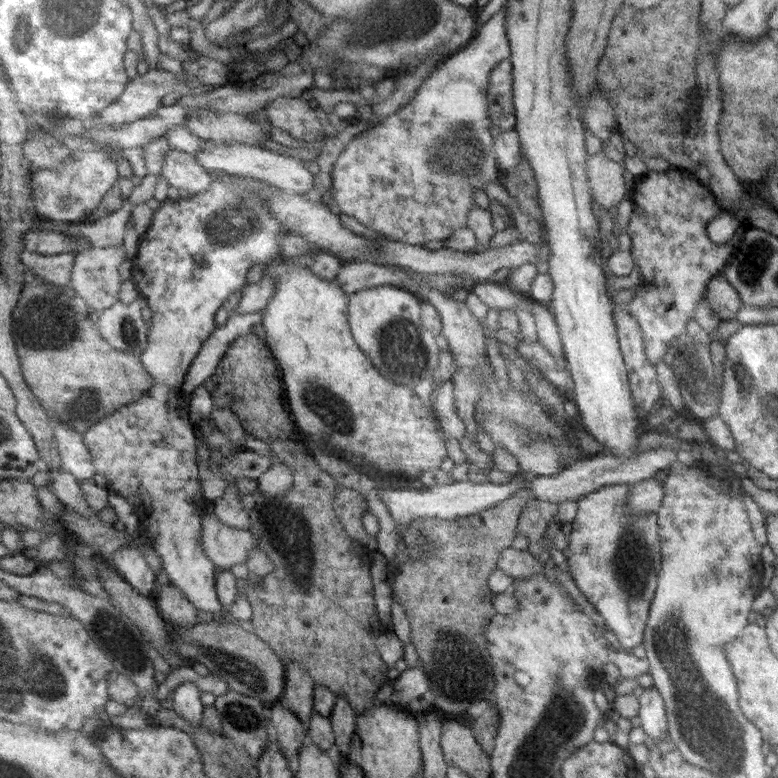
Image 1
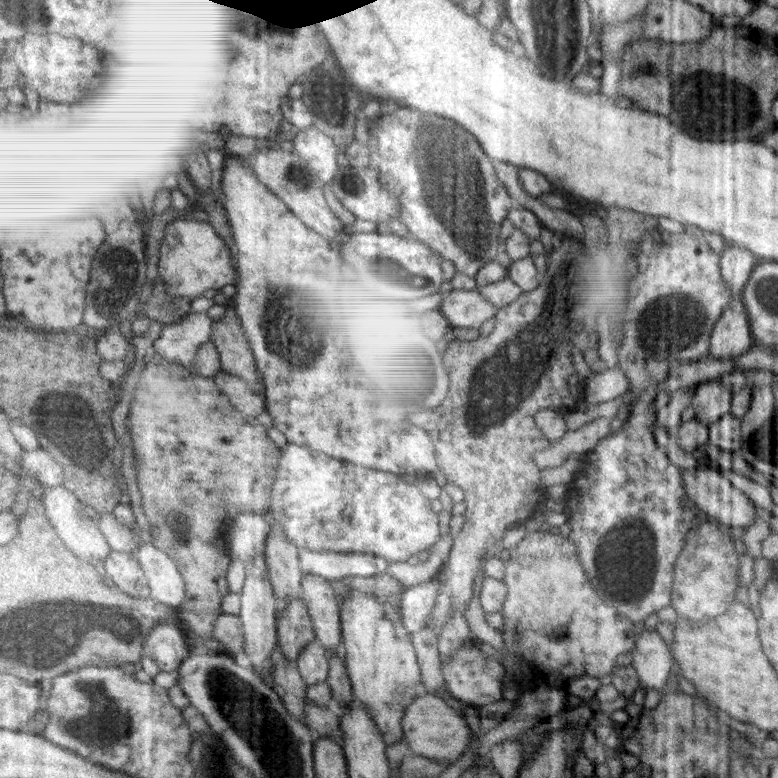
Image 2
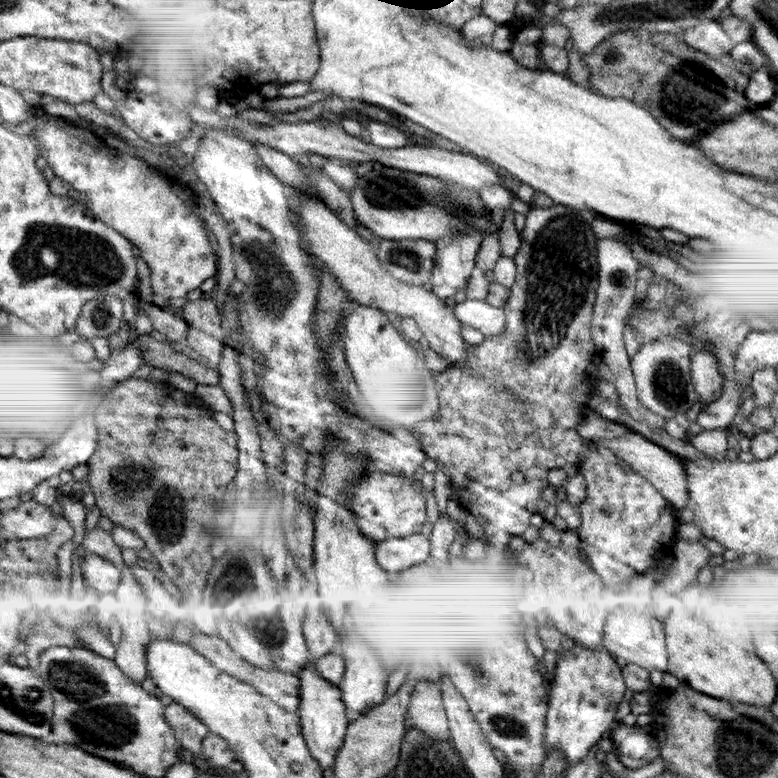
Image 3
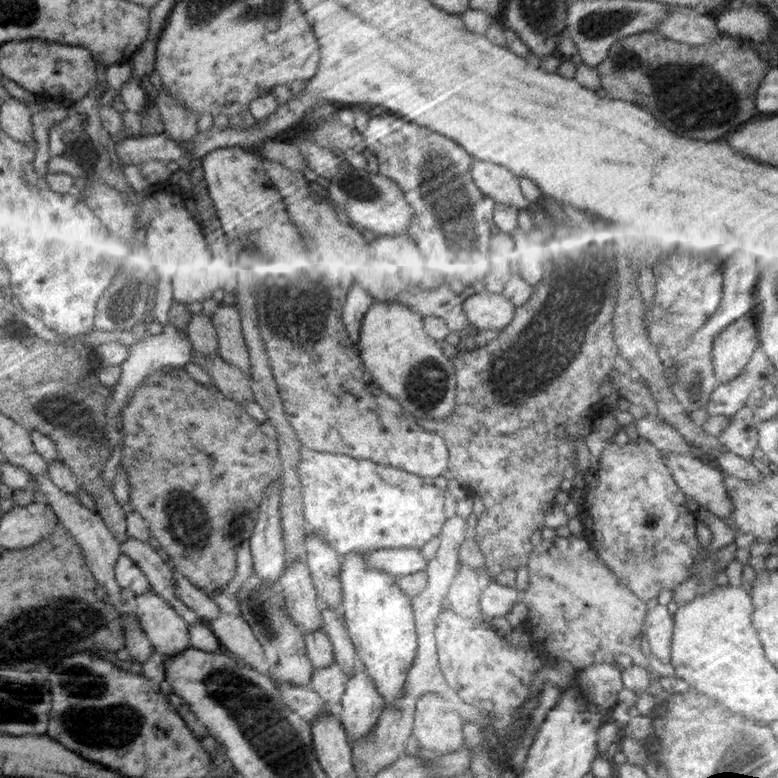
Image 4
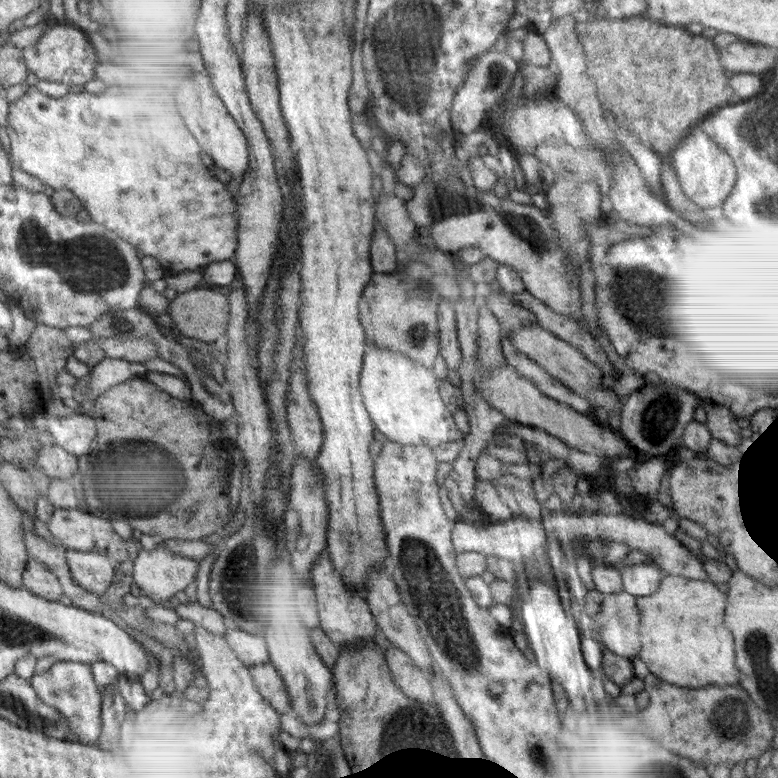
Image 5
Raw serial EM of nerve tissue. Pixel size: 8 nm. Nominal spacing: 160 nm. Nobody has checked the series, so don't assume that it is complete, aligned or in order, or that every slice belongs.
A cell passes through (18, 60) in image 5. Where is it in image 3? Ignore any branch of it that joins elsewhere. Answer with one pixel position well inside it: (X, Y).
(13, 108)

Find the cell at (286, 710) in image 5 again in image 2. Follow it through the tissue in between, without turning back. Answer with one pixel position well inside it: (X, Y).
(229, 630)

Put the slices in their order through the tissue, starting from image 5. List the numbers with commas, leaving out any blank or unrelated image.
5, 3, 4, 2, 1

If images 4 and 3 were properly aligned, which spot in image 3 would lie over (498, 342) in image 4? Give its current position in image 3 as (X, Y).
(479, 342)

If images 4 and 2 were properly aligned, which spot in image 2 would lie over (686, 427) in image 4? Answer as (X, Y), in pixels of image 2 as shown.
(677, 427)

